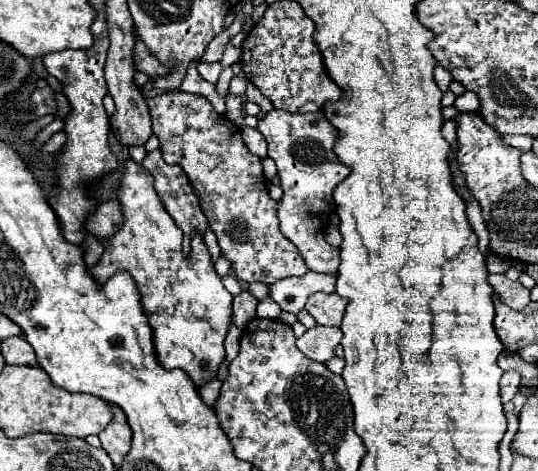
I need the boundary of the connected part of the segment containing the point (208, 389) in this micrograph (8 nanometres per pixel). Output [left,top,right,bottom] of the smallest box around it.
[199,376,221,406]

